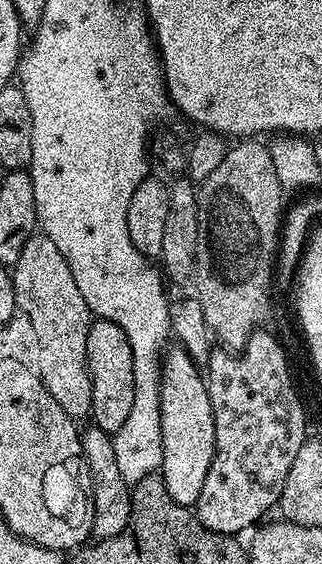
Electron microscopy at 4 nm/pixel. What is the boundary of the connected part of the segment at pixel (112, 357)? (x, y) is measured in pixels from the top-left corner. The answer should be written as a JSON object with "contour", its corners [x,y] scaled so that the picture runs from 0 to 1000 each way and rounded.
{"contour":[[[301,564],[280,576],[270,589],[270,645],[289,690],[286,746],[342,773],[360,771],[385,764],[388,748],[416,736],[425,709],[407,610],[394,596],[382,596],[382,582],[370,582],[370,574],[345,574],[332,567]]]}

